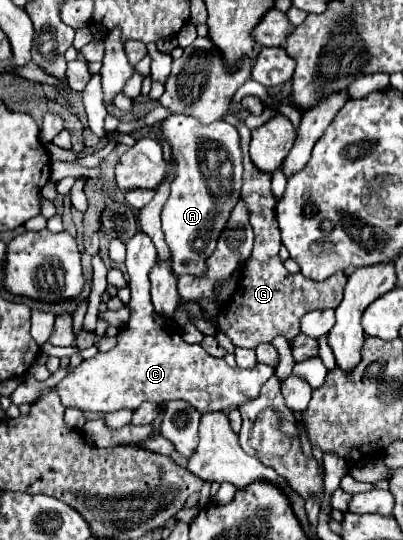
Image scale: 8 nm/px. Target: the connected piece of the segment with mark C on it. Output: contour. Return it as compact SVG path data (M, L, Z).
M138 232L128 244L126 244L126 268L128 268L128 286L132 290L130 298L130 322L120 330L118 344L108 350L108 352L98 352L90 360L84 360L80 366L76 366L62 382L58 382L52 388L46 388L38 394L38 400L46 396L48 392L56 392L66 408L78 408L82 412L100 412L100 414L110 414L118 410L136 410L142 402L154 402L162 404L166 400L184 400L192 404L198 412L212 412L212 410L230 410L238 408L240 404L246 404L254 400L260 394L262 384L272 376L274 368L268 364L256 364L254 368L240 368L234 366L230 368L222 358L214 358L200 344L188 344L182 340L178 324L170 318L164 318L156 314L152 300L150 300L150 270L156 264L156 248L150 240L148 234Z

